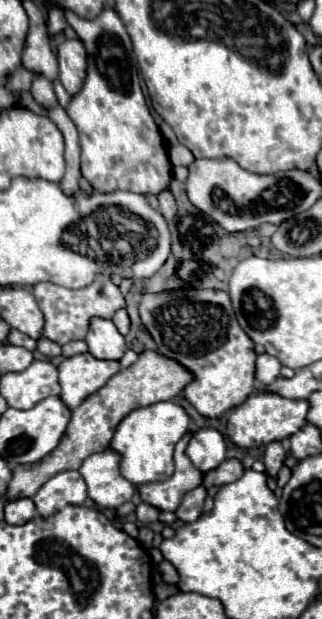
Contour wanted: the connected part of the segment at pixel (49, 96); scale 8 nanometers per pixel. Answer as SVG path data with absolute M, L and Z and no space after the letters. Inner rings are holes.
M36 75L34 77L32 95L34 95L36 103L40 103L42 107L54 107L54 105L58 105L56 95L54 95L54 89L52 89L52 83L46 77L42 77L42 75Z

